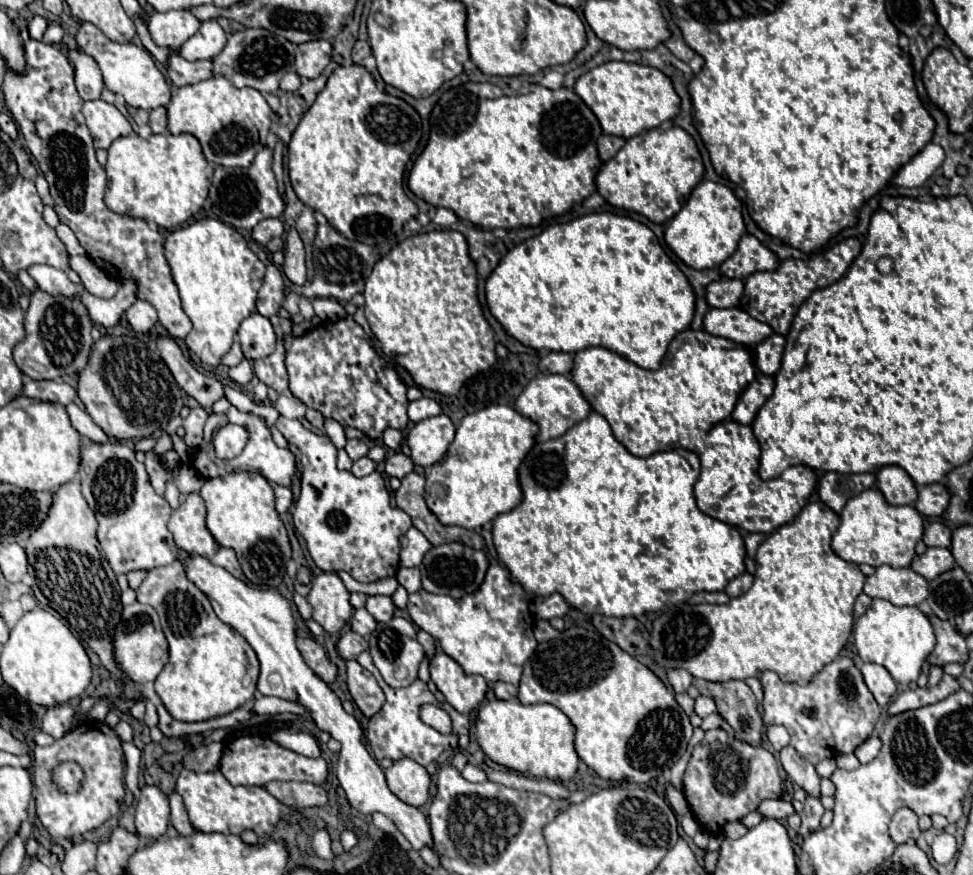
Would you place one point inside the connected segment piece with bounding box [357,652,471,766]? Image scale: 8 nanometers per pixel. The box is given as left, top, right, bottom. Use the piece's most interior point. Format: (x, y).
(396, 731)

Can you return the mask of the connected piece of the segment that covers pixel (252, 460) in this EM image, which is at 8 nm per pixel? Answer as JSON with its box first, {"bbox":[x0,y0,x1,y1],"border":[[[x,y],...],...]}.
{"bbox":[204,406,297,486],"border":[[[231,406],[231,408],[227,410],[227,414],[209,415],[204,425],[204,439],[209,440],[209,438],[213,436],[213,432],[217,432],[217,430],[219,430],[221,426],[225,426],[225,424],[239,424],[239,426],[243,426],[243,428],[247,430],[247,434],[249,434],[249,442],[247,442],[243,454],[239,454],[235,460],[231,460],[231,462],[229,462],[231,466],[237,466],[237,468],[241,468],[241,470],[259,472],[259,474],[263,474],[263,476],[265,476],[269,482],[273,482],[273,484],[291,486],[291,480],[293,480],[293,476],[295,476],[295,472],[297,472],[295,456],[291,454],[289,448],[279,448],[279,446],[273,442],[271,432],[269,432],[269,426],[265,424],[263,418],[255,416],[255,420],[253,420],[253,414],[239,412],[235,406]]]}

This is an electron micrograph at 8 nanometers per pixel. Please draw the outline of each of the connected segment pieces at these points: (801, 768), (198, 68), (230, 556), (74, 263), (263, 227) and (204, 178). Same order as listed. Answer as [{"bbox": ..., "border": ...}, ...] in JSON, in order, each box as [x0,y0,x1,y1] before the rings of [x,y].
[{"bbox":[779,746,821,796],"border":[[[785,746],[785,748],[781,750],[779,760],[781,760],[781,766],[785,768],[785,772],[789,774],[789,778],[791,778],[795,784],[803,786],[803,790],[805,790],[807,794],[819,796],[819,780],[821,780],[821,778],[817,776],[815,766],[813,766],[811,762],[803,760],[803,758],[795,752],[795,748],[791,748],[791,746]]]},{"bbox":[167,52,213,86],"border":[[[169,52],[169,66],[167,66],[167,78],[173,86],[187,86],[197,84],[201,80],[207,80],[213,76],[213,64],[211,60],[197,60],[189,62],[181,58],[177,52]]]},{"bbox":[209,548,243,578],"border":[[[219,548],[219,550],[215,552],[215,556],[211,556],[209,560],[211,560],[213,564],[225,568],[227,572],[231,572],[235,578],[243,578],[243,570],[241,570],[241,566],[239,566],[239,560],[237,560],[233,548]]]},{"bbox":[69,256,117,298],"border":[[[69,256],[69,266],[81,276],[83,286],[99,298],[111,298],[117,292],[117,282],[103,272],[91,258],[85,256]]]},{"bbox":[253,218,285,244],"border":[[[271,218],[271,220],[261,220],[255,228],[253,228],[253,238],[259,244],[267,244],[271,238],[281,236],[285,232],[285,224],[279,218]]]},{"bbox":[105,134,213,228],"border":[[[137,134],[123,136],[109,148],[105,172],[105,204],[117,214],[143,218],[161,228],[175,228],[193,218],[207,198],[213,176],[199,140],[191,134],[151,134],[147,140]]]}]

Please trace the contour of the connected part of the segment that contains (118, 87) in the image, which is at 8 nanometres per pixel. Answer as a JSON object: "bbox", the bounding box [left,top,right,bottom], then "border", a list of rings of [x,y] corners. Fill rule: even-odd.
{"bbox":[77,22,171,110],"border":[[[83,22],[79,26],[79,32],[77,32],[77,46],[87,52],[89,56],[93,56],[103,72],[103,80],[105,80],[105,86],[123,96],[125,102],[133,108],[145,108],[145,110],[153,110],[153,108],[159,108],[159,106],[167,106],[169,100],[171,100],[171,90],[169,90],[169,84],[163,76],[163,72],[157,68],[153,56],[137,46],[137,44],[117,44],[113,40],[109,40],[97,26],[93,26],[91,22]]]}

